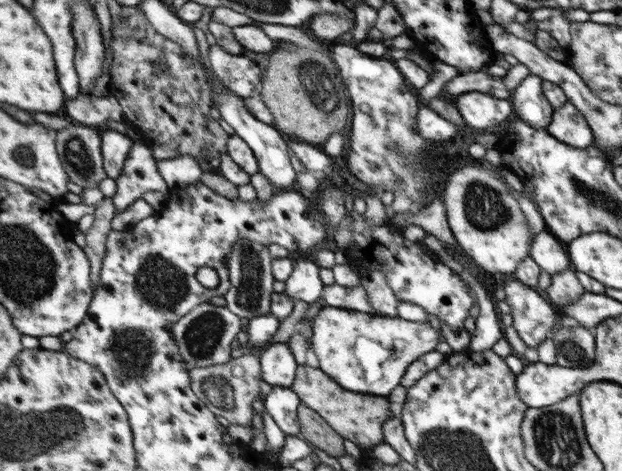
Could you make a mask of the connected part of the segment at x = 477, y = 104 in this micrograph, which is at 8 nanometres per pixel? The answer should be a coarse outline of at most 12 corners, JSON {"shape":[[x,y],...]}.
{"shape":[[480,91],[455,97],[472,131],[493,127],[514,111],[509,101]]}

